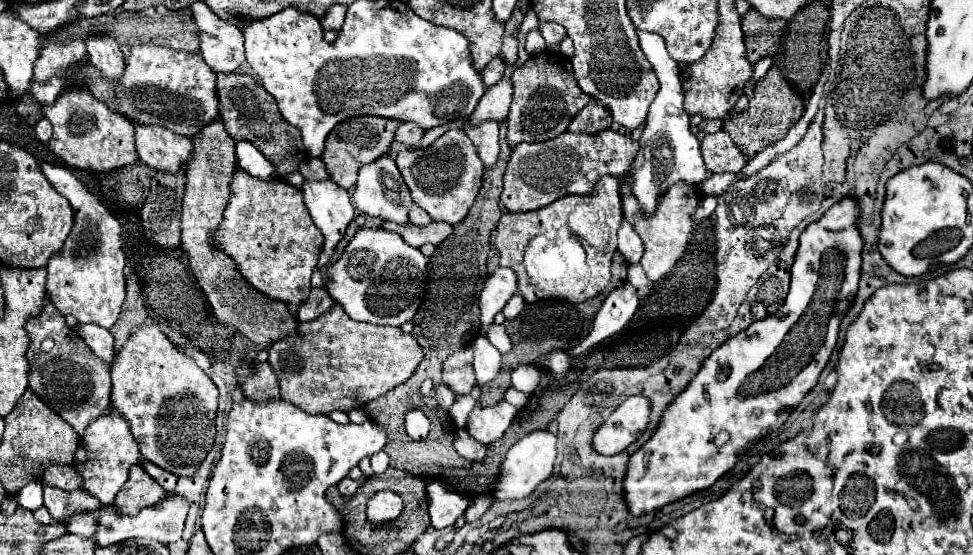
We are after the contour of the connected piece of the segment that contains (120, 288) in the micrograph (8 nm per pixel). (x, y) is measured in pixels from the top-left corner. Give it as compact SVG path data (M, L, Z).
M41 164L41 172L51 186L69 200L75 212L75 228L63 248L47 264L47 296L55 308L67 316L75 316L81 324L99 324L111 328L117 322L125 300L125 242L121 222L69 172L65 166Z

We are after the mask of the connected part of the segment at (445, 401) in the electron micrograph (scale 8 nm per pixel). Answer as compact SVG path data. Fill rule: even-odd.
M439 384L439 386L435 388L435 392L437 392L437 402L439 402L439 406L447 412L449 406L453 404L453 400L455 400L455 392L453 392L447 384Z

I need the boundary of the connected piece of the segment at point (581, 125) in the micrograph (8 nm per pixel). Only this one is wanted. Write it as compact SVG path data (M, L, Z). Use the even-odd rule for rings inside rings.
M589 102L569 124L569 132L585 132L585 134L597 134L605 128L613 126L611 114L601 108L595 102Z

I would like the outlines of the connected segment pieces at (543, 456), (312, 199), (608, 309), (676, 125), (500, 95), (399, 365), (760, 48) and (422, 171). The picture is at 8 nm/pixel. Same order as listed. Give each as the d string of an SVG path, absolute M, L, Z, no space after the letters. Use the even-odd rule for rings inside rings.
M533 430L527 436L523 436L521 440L517 440L509 448L509 452L501 464L501 474L495 482L493 496L497 500L527 498L543 480L547 480L551 476L553 462L555 462L555 442L557 442L557 436L551 434L549 430Z
M333 180L305 182L303 184L305 206L315 222L321 228L325 242L319 256L317 268L321 270L333 256L339 240L345 236L349 222L355 218L355 206L349 198L349 192L337 186Z
M629 282L615 288L607 296L603 306L599 308L599 312L593 320L593 330L589 332L589 336L585 340L581 340L569 354L571 356L581 356L583 352L593 348L595 344L603 342L605 338L623 330L623 326L633 318L637 306L639 306L639 294Z
M641 32L639 34L639 42L641 42L641 50L645 52L645 58L651 62L657 78L659 78L659 92L657 98L653 100L649 114L647 114L647 126L643 130L643 136L639 140L641 150L635 156L629 172L625 172L619 178L619 184L629 184L631 194L637 198L639 202L639 212L643 218L651 218L651 214L655 214L655 206L657 200L667 192L667 188L671 188L677 182L685 182L685 184L699 184L701 180L707 178L707 170L701 158L701 142L697 140L697 136L689 130L689 114L683 110L683 90L681 90L681 78L679 78L679 64L667 54L665 42L663 38L659 38L659 34L651 34L651 32Z
M501 80L495 86L487 88L487 92L479 100L479 106L475 108L475 112L467 118L467 124L477 126L477 124L483 124L485 120L503 122L509 112L511 96L513 96L511 80Z
M335 304L329 312L321 314L319 318L299 324L295 334L271 344L267 348L267 354L267 362L271 364L279 380L281 398L299 406L307 414L329 414L333 410L349 412L353 408L363 408L369 400L383 396L385 392L411 378L411 374L423 358L423 350L411 334L403 334L401 328L393 326L355 322L345 314L345 310L339 304Z
M753 8L741 18L749 62L755 64L757 60L765 56L773 56L777 52L777 46L783 34L783 26L785 26L785 20L763 18L763 14L759 14Z
M447 130L427 148L403 150L397 154L395 162L401 170L401 176L405 178L405 184L411 190L413 202L423 208L433 220L457 224L467 216L467 210L475 202L481 188L483 164L477 148L463 130Z

